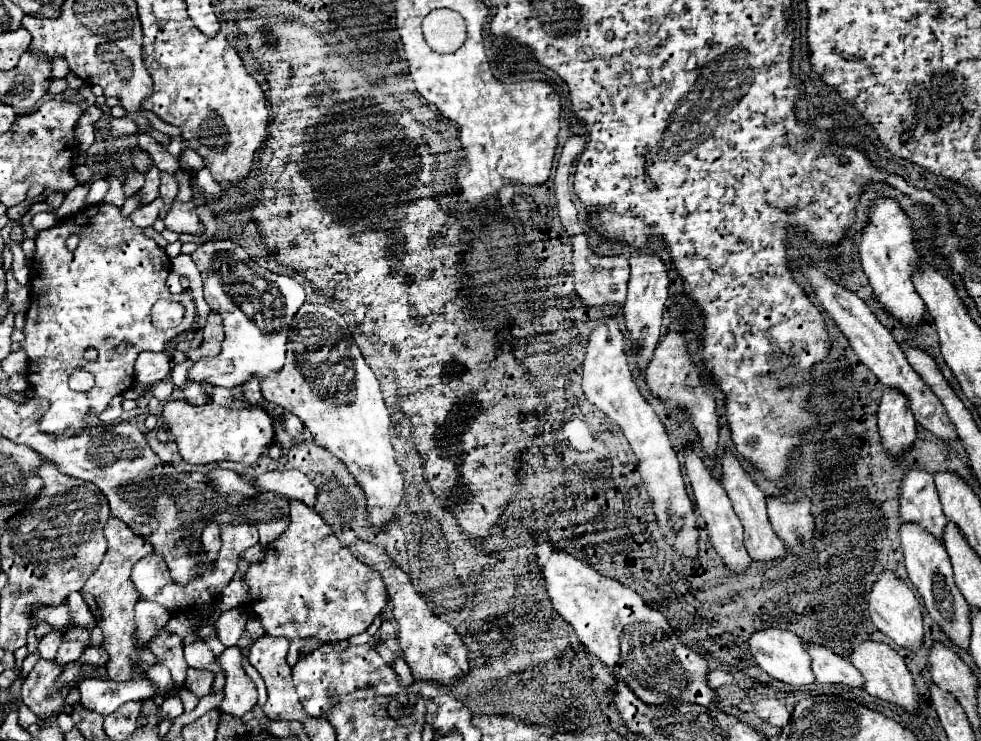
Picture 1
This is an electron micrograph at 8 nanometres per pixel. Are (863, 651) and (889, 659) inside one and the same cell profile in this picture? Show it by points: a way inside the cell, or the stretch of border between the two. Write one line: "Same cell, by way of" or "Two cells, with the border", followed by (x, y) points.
Same cell, by way of (876, 661)

